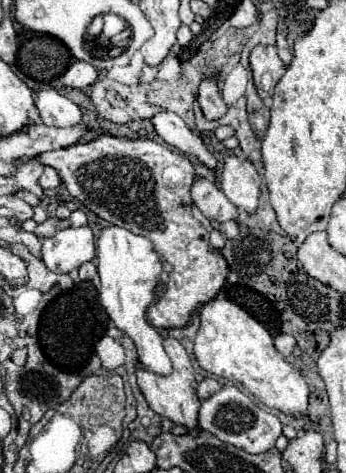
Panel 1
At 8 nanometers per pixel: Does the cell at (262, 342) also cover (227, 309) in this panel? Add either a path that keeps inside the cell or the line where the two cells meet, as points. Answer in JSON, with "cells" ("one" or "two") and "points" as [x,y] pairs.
{"cells":"one","points":[[254,342]]}

